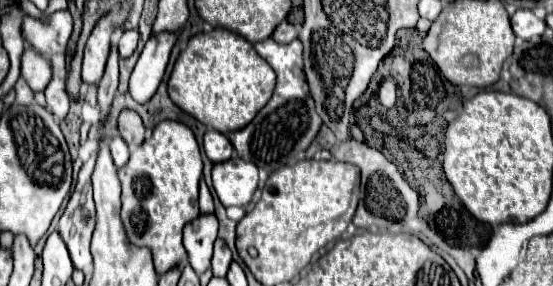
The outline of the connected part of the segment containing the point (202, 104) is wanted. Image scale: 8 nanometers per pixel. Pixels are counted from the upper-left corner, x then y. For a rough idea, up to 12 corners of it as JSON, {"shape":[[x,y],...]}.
{"shape":[[236,32],[196,34],[168,94],[204,126],[244,128],[274,70]]}

